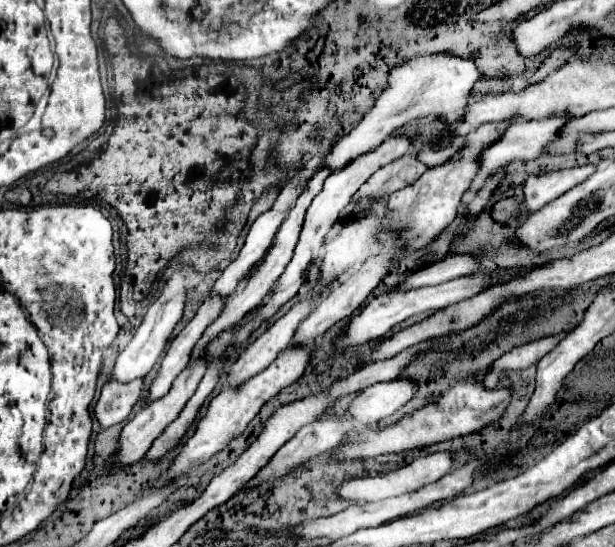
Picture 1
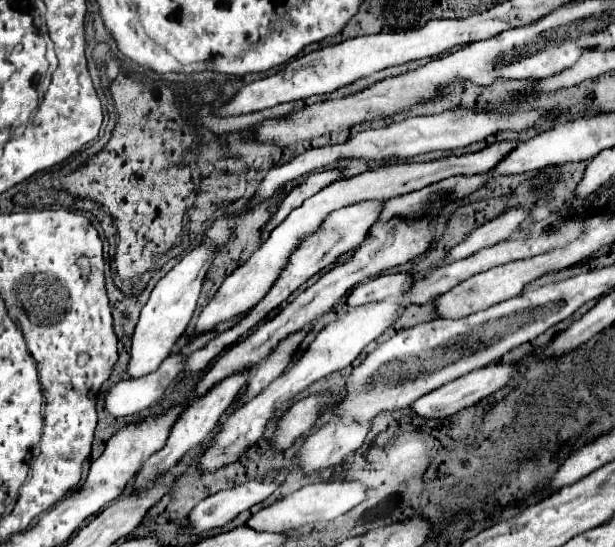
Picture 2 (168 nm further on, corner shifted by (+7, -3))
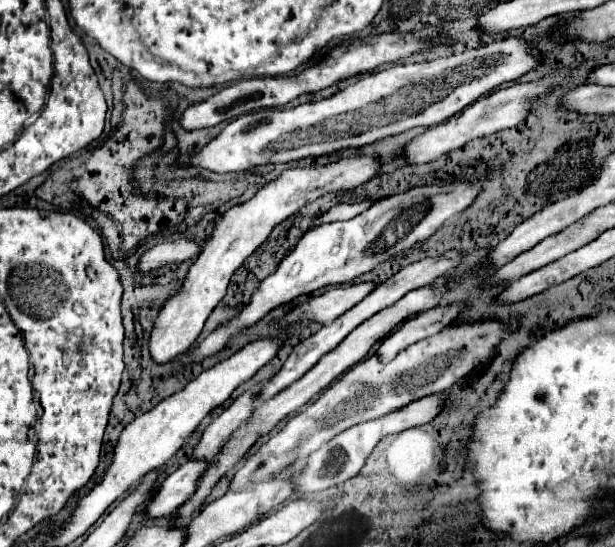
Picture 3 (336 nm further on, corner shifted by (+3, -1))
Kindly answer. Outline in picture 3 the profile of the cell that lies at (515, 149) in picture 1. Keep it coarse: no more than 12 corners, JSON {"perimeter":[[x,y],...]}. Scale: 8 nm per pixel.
{"perimeter":[[375,200],[337,204],[319,216],[311,228],[323,222],[349,220],[367,210]]}

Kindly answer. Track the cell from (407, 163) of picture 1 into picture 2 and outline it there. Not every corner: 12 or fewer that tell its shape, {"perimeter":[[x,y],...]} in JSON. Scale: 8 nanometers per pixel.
{"perimeter":[[383,200],[339,208],[289,256],[259,304],[187,358],[199,374],[309,276],[357,248]]}

